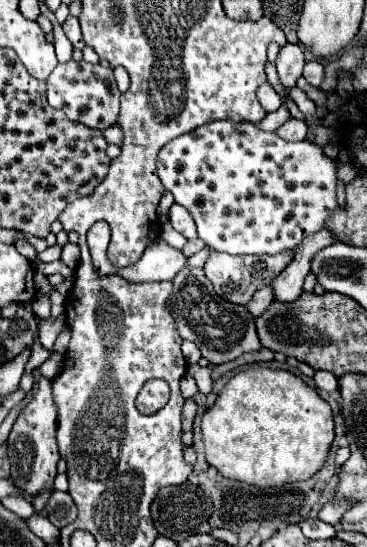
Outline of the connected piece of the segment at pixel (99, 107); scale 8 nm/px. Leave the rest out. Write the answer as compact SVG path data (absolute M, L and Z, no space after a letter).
M67 61L59 63L47 79L47 99L49 105L61 109L69 119L85 123L91 129L107 129L115 123L119 113L119 89L111 67L91 65L87 61Z

